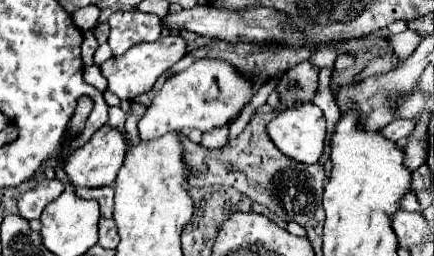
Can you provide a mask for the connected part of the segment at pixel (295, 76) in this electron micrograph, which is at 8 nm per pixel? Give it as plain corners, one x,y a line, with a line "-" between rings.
309,61
295,65
291,71
281,75
275,91
283,107
297,107
303,103
313,103
317,95
317,75
319,69

